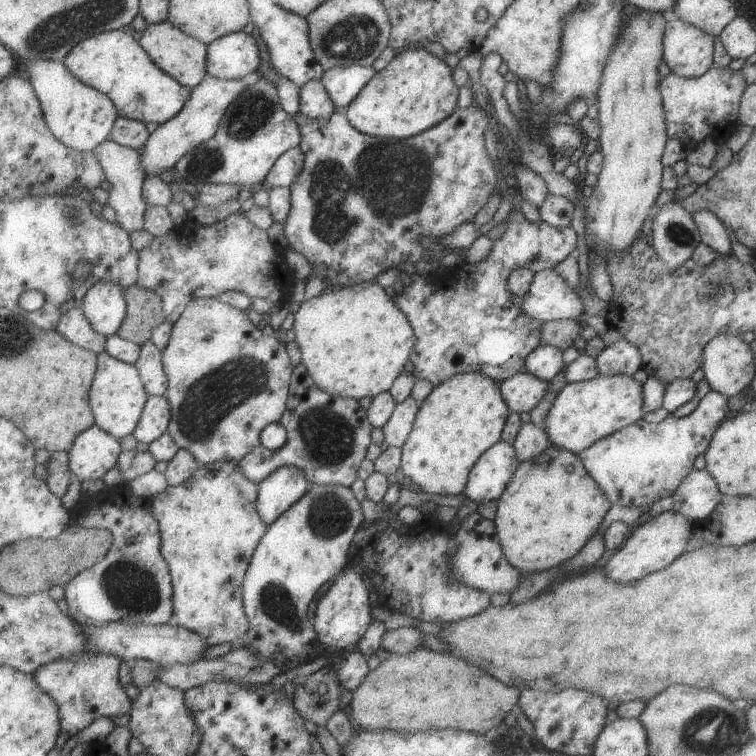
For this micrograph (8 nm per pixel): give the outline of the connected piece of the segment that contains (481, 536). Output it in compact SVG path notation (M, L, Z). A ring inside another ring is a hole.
M474 512L467 515L455 530L457 548L450 560L450 571L454 578L463 584L485 591L489 596L493 592L512 592L520 581L520 576L525 575L514 569L503 556L500 544L497 542L496 528L493 521L483 518L479 513Z

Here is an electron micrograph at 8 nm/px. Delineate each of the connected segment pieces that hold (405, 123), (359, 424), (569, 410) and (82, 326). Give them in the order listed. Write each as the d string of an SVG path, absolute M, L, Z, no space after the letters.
M413 46L399 50L383 70L375 72L343 112L352 126L362 133L401 140L445 120L457 108L457 93L452 69L445 61L427 52L423 46Z
M301 362L294 367L288 409L280 423L288 429L288 441L282 449L271 450L262 444L244 456L239 464L243 472L257 484L263 482L279 467L295 465L301 467L311 484L341 485L349 487L355 480L355 472L371 444L371 424L363 420L365 412L357 406L357 400L331 395L323 390Z
M598 374L586 381L566 383L559 390L543 419L543 430L549 443L576 455L589 448L596 440L633 424L643 414L642 388L632 376L604 377Z
M83 307L64 314L57 330L77 346L101 354L106 351L108 338L101 334L88 319Z

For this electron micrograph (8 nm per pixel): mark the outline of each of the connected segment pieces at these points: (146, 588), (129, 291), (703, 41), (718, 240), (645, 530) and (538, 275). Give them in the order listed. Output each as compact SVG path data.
M129 483L103 488L96 495L81 494L77 506L71 511L73 523L82 527L112 530L114 543L106 557L95 566L80 572L65 586L65 599L69 614L80 624L108 625L115 621L135 624L164 625L174 622L174 586L169 563L162 553L160 522L152 513L152 500L138 497L130 491Z
M139 283L127 287L124 293L128 300L128 316L118 334L124 339L144 345L152 340L152 332L168 320L164 298L157 291Z
M668 16L662 34L662 60L678 77L701 76L712 64L715 38L705 31Z
M699 209L690 213L700 234L700 242L712 248L717 254L731 254L731 243L723 224L711 211Z
M663 511L651 516L635 528L619 550L607 560L607 564L603 567L605 575L618 583L631 582L669 566L686 551L686 544L695 528L694 524L695 522L691 522L677 511Z
M545 268L534 273L530 289L522 296L523 303L519 307L527 316L538 321L554 321L577 318L582 313L582 303L576 290L565 283L563 277L555 273L554 268Z

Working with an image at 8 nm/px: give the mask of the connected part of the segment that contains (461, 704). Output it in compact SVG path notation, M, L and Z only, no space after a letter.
M417 647L407 654L391 654L380 661L377 667L369 671L361 684L352 692L349 707L352 708L349 720L356 728L365 730L409 731L437 730L437 728L455 728L467 730L478 735L489 734L503 720L505 714L512 712L519 698L518 688L507 688L483 670L467 664L465 660L455 658L451 652L432 651L425 647Z

